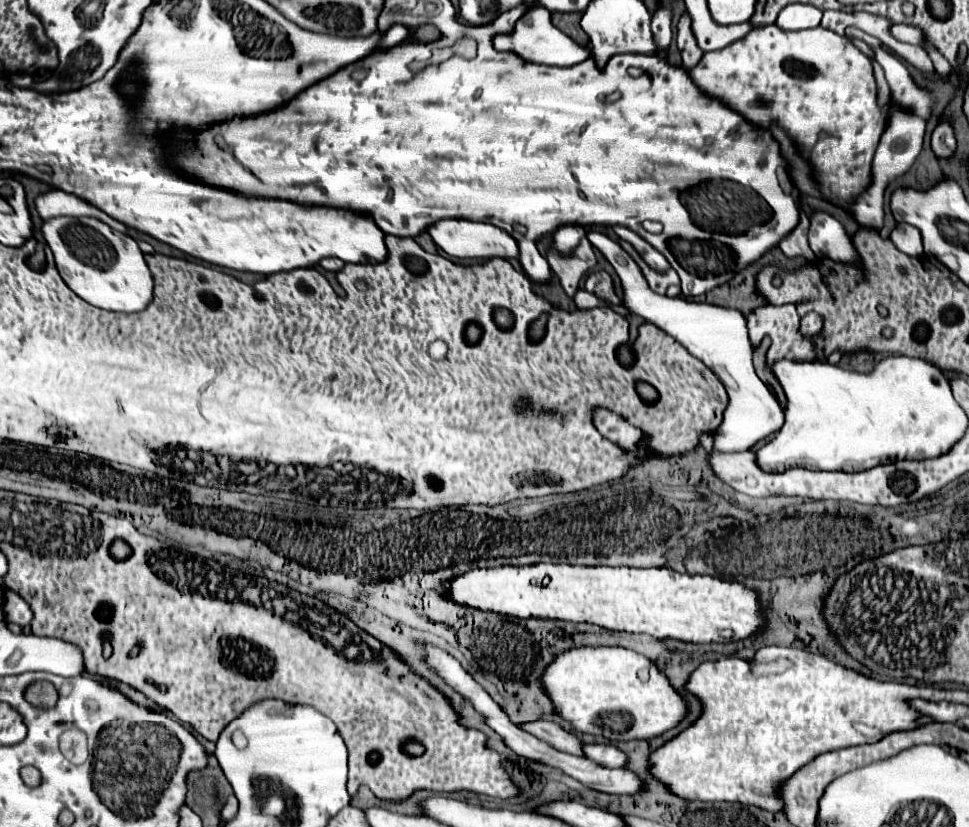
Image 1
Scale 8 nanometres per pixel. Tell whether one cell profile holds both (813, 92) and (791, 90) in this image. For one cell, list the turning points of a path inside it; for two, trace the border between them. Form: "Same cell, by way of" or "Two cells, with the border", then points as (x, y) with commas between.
Same cell, by way of (798, 81)

